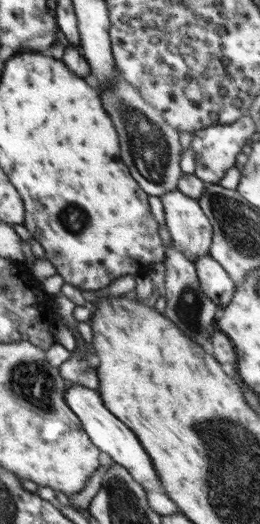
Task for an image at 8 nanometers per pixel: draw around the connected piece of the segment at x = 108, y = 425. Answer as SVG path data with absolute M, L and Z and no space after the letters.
M68 384L64 395L67 405L74 411L74 414L81 420L83 430L91 443L99 448L100 452L105 452L111 457L114 464L121 465L127 472L131 474L133 480L141 484L160 483L160 479L149 459L149 455L145 452L145 448L139 443L133 430L124 425L120 419L117 419L106 407L101 399L100 392L95 389L89 389L82 385Z

